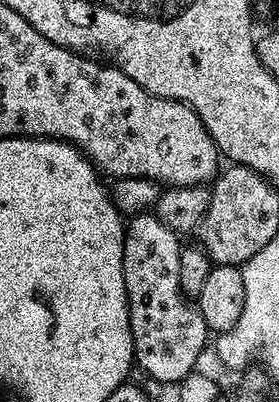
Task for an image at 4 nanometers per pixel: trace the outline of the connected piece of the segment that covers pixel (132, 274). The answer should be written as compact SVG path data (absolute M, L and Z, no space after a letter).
M154 213L129 216L124 237L124 285L126 300L130 306L130 328L134 342L134 362L137 370L151 375L158 383L178 385L195 370L197 358L207 350L206 338L212 335L197 306L184 294L180 281L180 253L184 243L180 235Z

